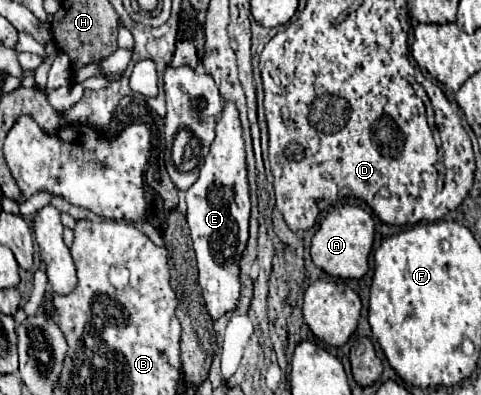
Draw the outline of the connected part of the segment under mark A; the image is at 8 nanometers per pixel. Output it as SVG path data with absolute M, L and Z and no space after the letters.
M356 204L334 206L326 214L326 218L322 220L320 228L312 238L312 260L318 268L322 268L326 274L334 278L362 278L368 272L368 256L372 250L372 242L374 220L364 208Z

